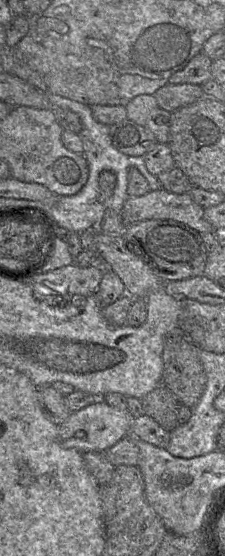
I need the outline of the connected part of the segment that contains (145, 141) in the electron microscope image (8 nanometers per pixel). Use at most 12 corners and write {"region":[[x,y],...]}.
{"region":[[128,119],[110,126],[118,151],[144,157],[159,143]]}

